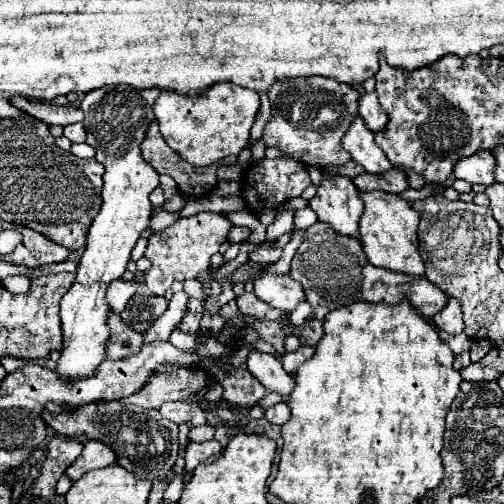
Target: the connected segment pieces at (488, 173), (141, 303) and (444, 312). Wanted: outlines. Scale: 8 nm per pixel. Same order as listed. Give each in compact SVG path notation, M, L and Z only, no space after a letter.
M480 150L470 158L462 158L458 166L454 166L454 176L466 180L470 184L486 184L494 182L494 156L488 150Z
M134 294L120 316L136 332L144 332L166 310L166 306L168 306L168 300L164 296Z
M450 296L450 302L446 302L446 306L432 318L444 332L448 334L460 334L464 330L464 322L462 322L462 312L460 312L460 302L458 298Z

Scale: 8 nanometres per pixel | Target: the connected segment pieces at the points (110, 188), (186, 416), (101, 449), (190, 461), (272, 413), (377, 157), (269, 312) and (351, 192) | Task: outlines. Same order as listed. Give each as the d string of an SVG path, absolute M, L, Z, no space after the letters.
M92 90L84 96L80 108L84 112L84 126L88 132L88 144L96 150L96 160L106 168L104 188L102 188L102 208L96 214L88 244L78 262L76 278L72 288L64 294L60 302L62 318L62 356L56 362L56 374L62 382L76 378L90 378L94 370L106 358L106 340L110 336L108 314L110 306L106 302L106 286L126 272L130 252L136 246L142 230L150 224L152 204L148 194L158 188L158 172L146 164L140 156L140 142L154 120L152 104L160 90Z
M166 402L160 406L160 414L166 418L166 420L172 420L176 424L182 424L182 422L192 422L194 426L200 426L200 424L206 424L206 414L204 410L200 408L200 404L186 404L186 402Z
M88 440L84 444L82 454L74 460L74 464L66 470L66 476L72 480L82 478L88 470L96 470L96 468L106 468L106 466L114 466L118 462L116 454L102 442L94 442Z
M208 440L208 442L200 442L200 444L190 444L186 450L186 472L194 472L194 468L208 460L214 454L220 454L224 448L218 440Z
M280 402L280 404L270 406L270 408L266 410L266 420L268 420L270 424L278 424L278 426L282 426L282 424L288 422L288 418L290 418L290 410L288 410L286 402Z
M360 116L352 122L350 130L342 138L342 146L346 152L352 154L352 160L362 164L370 174L382 174L392 168L392 162L382 154L382 148L374 142L374 134L366 128Z
M244 292L242 296L236 298L238 310L244 316L252 316L254 320L272 320L278 324L288 324L288 316L282 314L282 310L274 310L272 306L266 306L262 300L258 300L252 292Z
M322 174L322 186L308 204L318 214L320 222L326 222L344 236L358 238L364 202L350 178Z

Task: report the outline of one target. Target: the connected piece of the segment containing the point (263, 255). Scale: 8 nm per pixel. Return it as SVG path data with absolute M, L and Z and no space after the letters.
M256 248L250 252L250 260L254 262L276 262L280 260L282 250L280 248Z

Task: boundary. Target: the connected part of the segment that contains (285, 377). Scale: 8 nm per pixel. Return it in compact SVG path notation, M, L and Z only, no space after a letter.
M250 350L248 360L246 360L246 368L250 368L250 374L256 380L260 380L260 384L268 392L278 392L282 396L288 396L294 390L294 384L296 384L294 376L288 374L282 368L282 362L272 354Z

